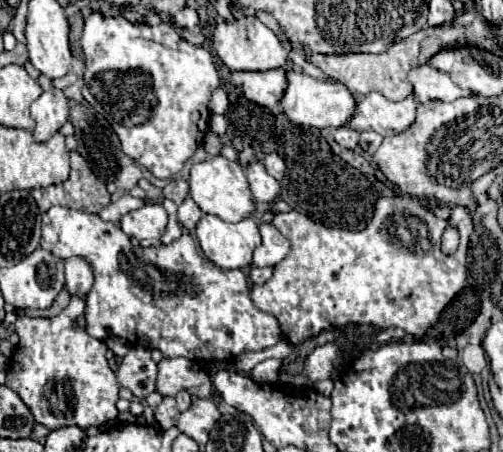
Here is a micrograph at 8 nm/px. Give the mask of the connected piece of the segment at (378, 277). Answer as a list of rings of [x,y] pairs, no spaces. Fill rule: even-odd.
[[[395,195],[377,201],[375,215],[363,231],[331,229],[321,223],[313,223],[297,211],[277,213],[273,225],[291,241],[291,253],[275,265],[275,273],[265,285],[253,285],[251,301],[257,309],[277,317],[283,339],[291,345],[303,343],[325,329],[335,329],[349,323],[375,325],[379,329],[399,327],[405,333],[421,337],[439,319],[445,305],[469,286],[467,256],[469,237],[473,233],[473,217],[465,207],[455,207],[449,221],[445,221],[429,213],[427,207],[423,207],[415,197]],[[447,225],[455,225],[461,233],[459,249],[451,257],[443,255],[439,249],[441,233]]]

